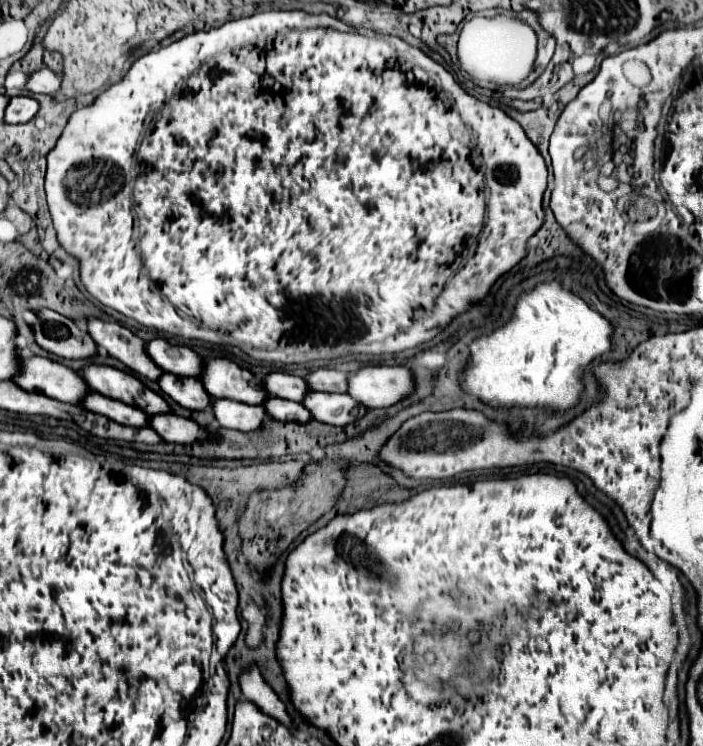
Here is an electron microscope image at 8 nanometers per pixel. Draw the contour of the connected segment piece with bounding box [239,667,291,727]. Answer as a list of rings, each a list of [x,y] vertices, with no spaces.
[[[257,667],[249,669],[247,673],[243,673],[241,679],[239,679],[239,685],[241,685],[241,691],[243,691],[247,701],[251,701],[253,705],[261,707],[261,711],[265,715],[275,717],[285,727],[291,727],[291,719],[287,717],[285,703],[281,703],[279,697],[273,693],[273,689],[263,681],[263,677],[261,677]]]

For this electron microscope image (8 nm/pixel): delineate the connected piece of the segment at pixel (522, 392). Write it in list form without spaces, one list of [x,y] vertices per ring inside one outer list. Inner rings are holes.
[[[557,281],[537,285],[533,291],[519,297],[515,313],[505,327],[471,343],[471,365],[461,375],[461,383],[469,393],[493,407],[541,405],[553,411],[571,409],[581,393],[581,369],[611,349],[611,333],[613,327],[603,315],[593,311],[575,293],[563,289]]]

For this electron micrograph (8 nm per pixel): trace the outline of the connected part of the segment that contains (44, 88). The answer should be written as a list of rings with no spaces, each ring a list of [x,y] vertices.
[[[39,69],[31,73],[25,81],[25,89],[31,93],[55,93],[59,89],[59,75],[55,75],[51,69]]]

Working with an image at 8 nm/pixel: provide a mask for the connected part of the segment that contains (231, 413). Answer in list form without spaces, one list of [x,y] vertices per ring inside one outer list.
[[[215,399],[213,411],[221,427],[225,429],[237,429],[237,431],[255,431],[263,427],[263,421],[269,419],[267,409],[231,401],[231,399]]]

